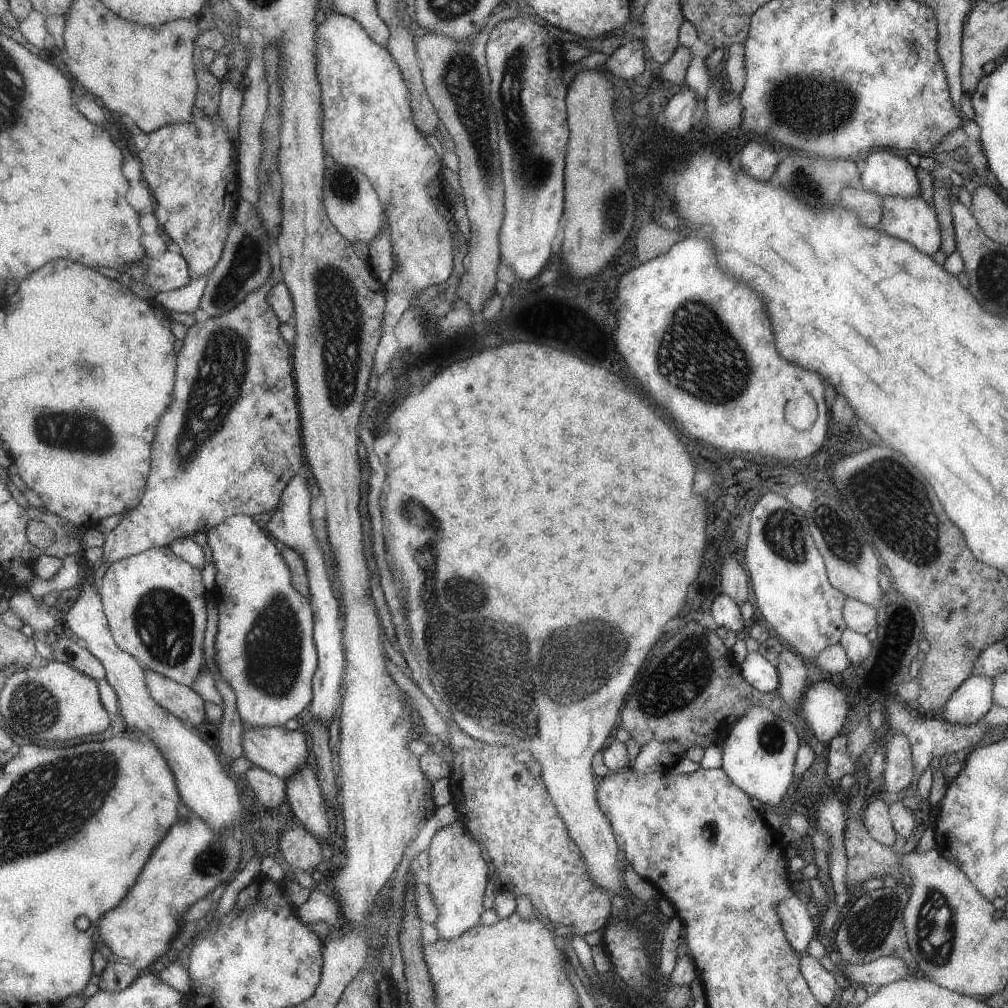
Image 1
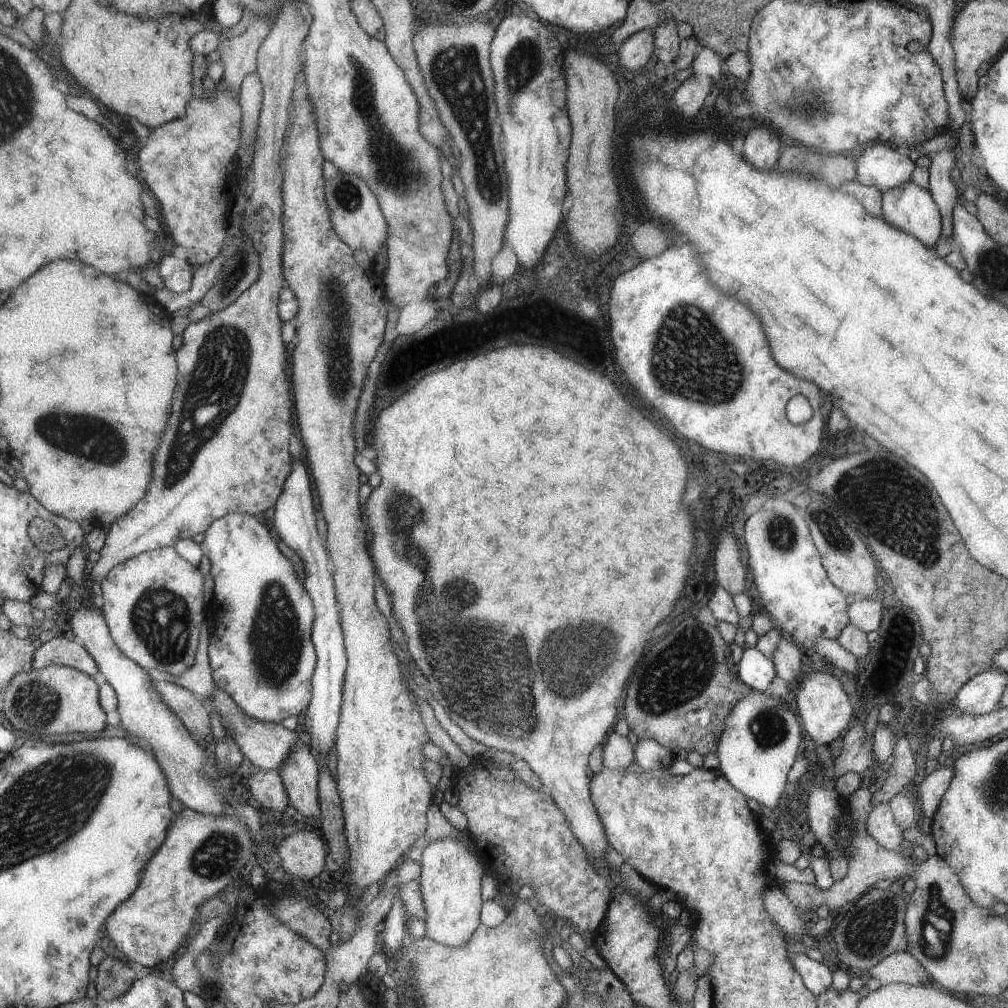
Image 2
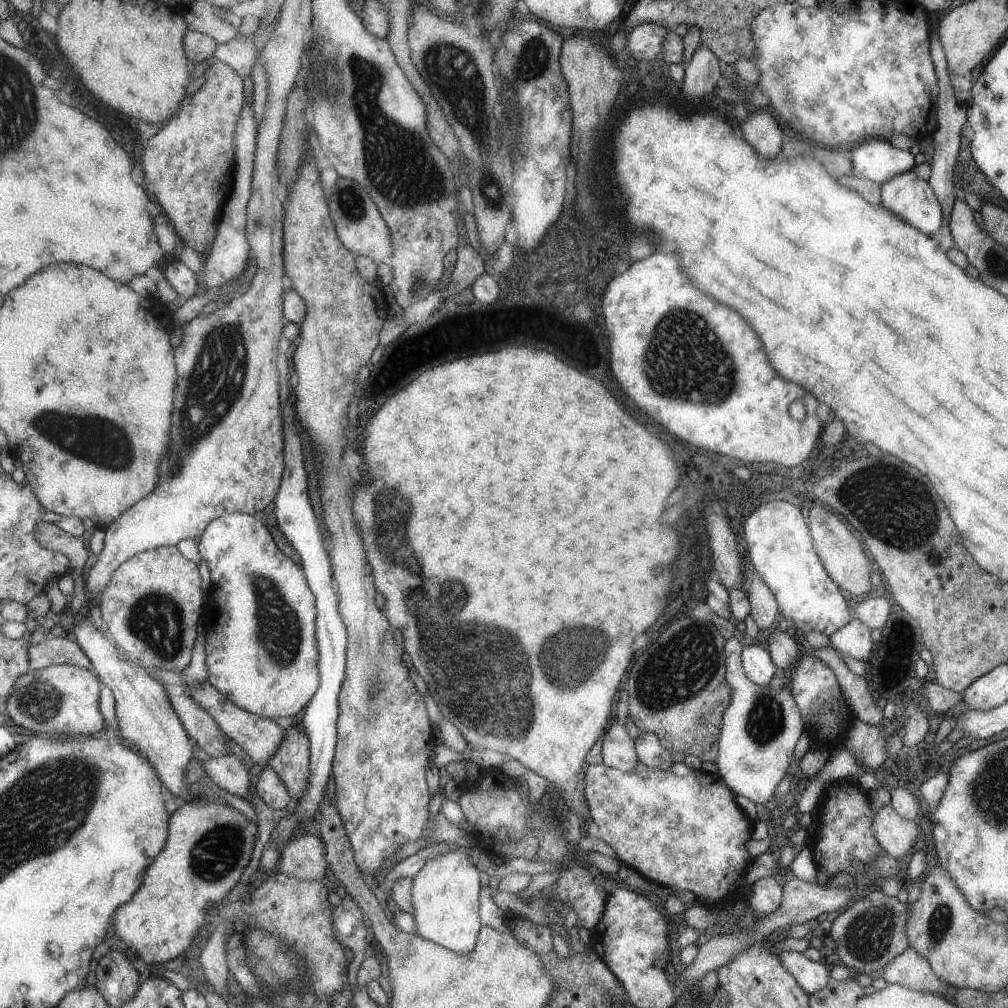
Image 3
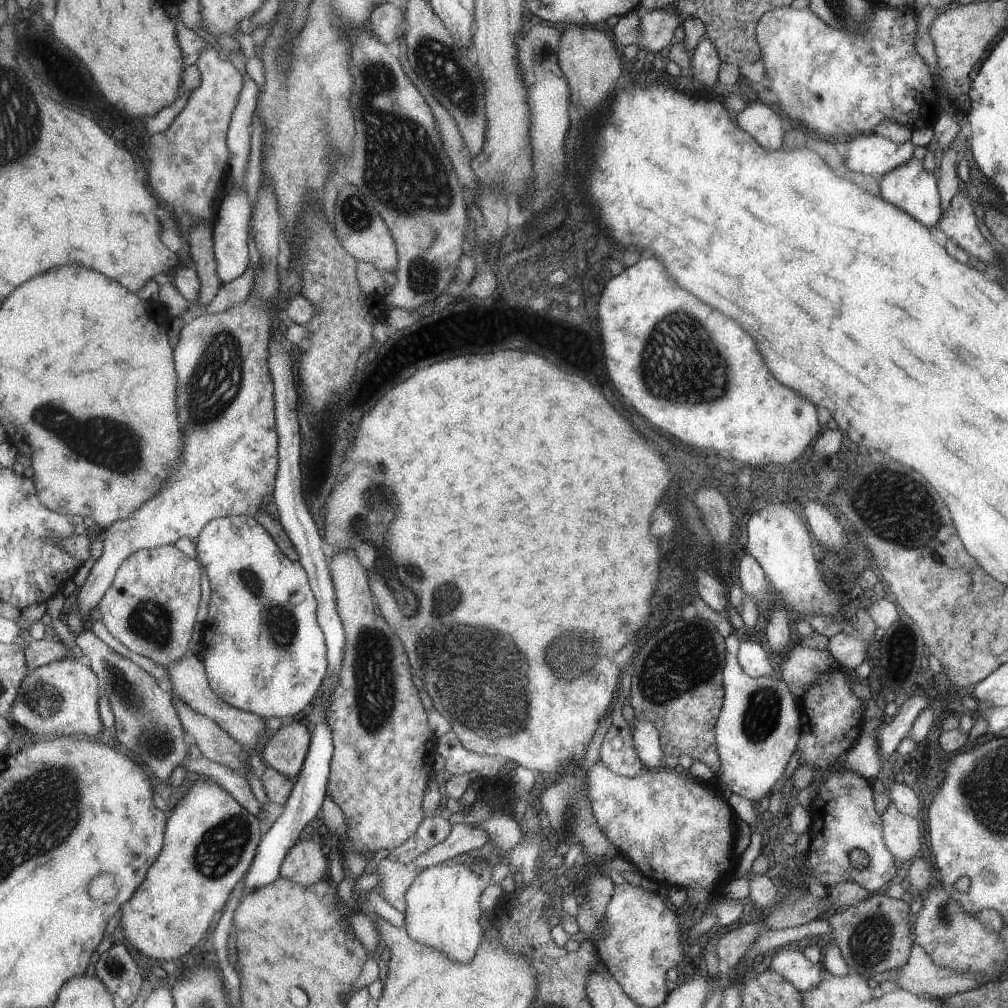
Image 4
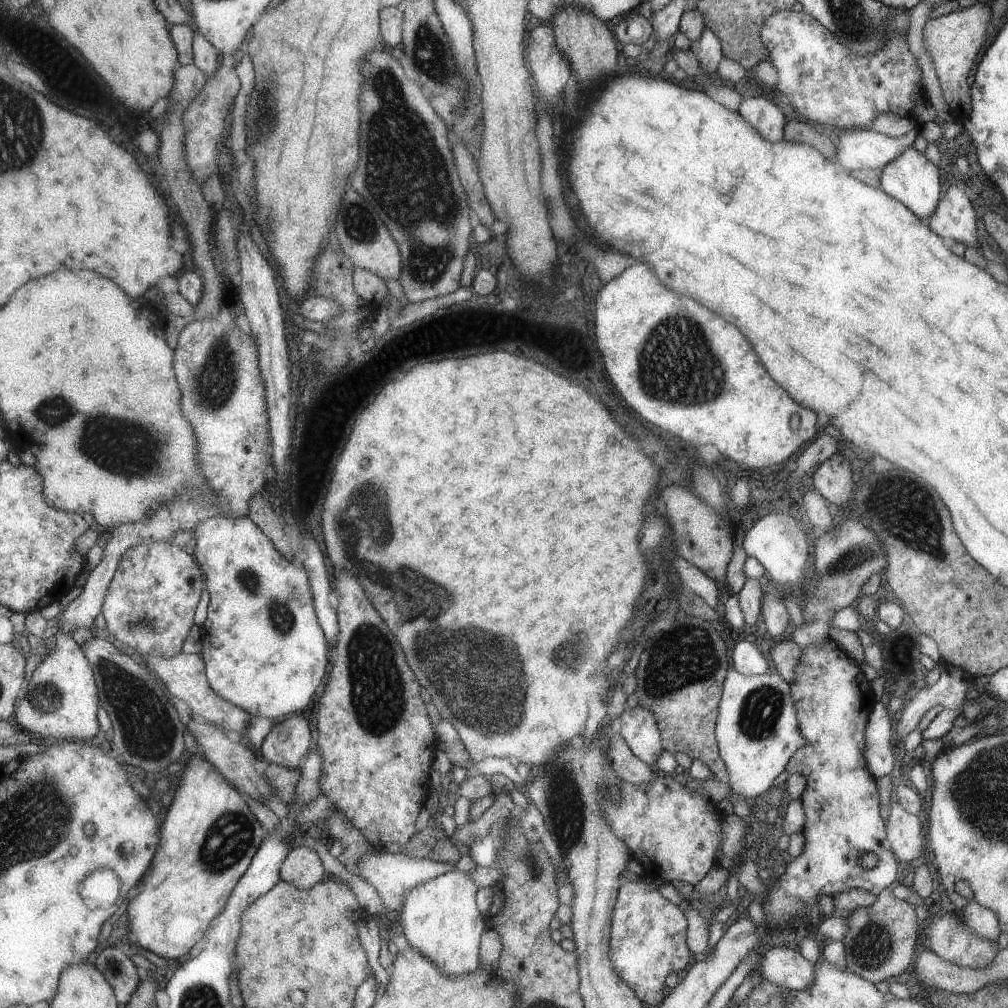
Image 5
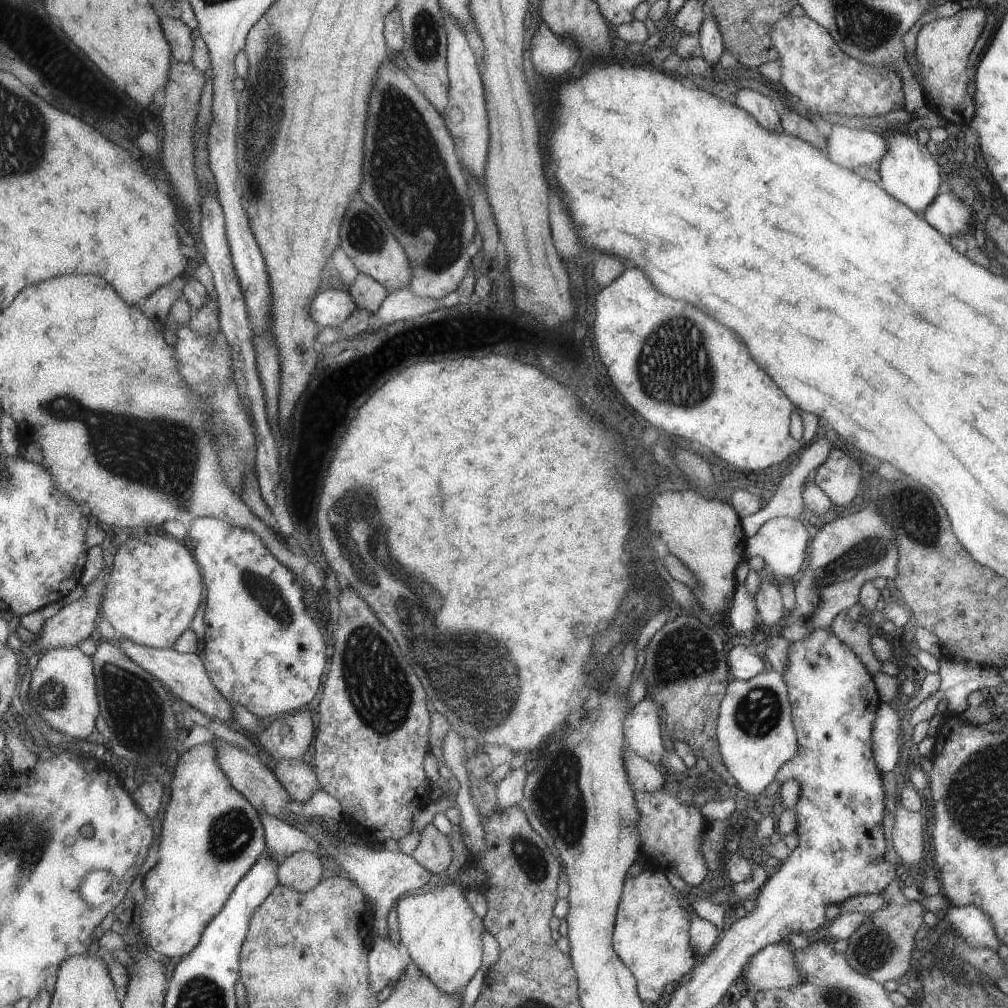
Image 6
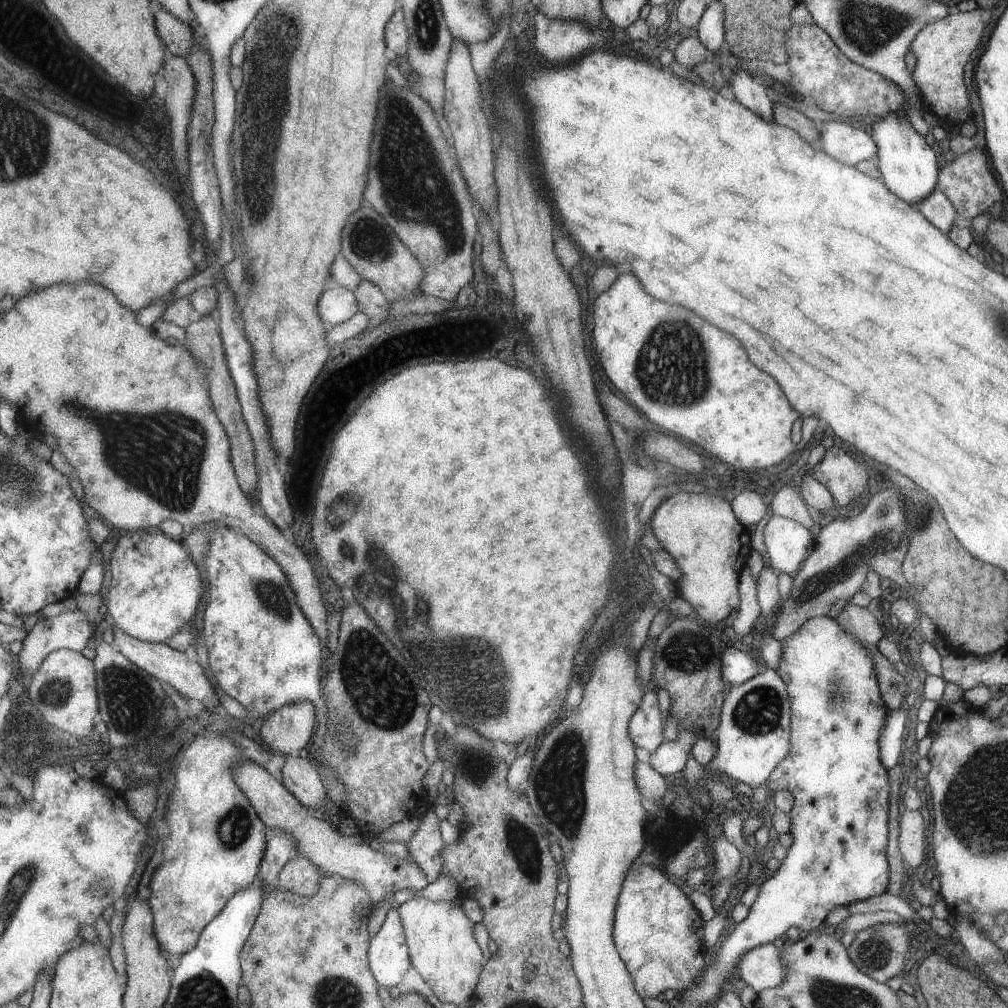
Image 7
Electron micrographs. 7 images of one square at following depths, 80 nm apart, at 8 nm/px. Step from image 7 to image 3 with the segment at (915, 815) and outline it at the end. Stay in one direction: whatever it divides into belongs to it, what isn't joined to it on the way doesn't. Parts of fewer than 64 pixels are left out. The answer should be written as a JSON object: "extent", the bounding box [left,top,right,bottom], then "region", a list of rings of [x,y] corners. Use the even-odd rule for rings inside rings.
{"extent":[872,804,921,860],"region":[[[889,804],[881,806],[879,811],[873,814],[872,829],[877,844],[886,854],[898,860],[911,850],[915,838],[921,836],[917,821],[909,822],[899,818]]]}

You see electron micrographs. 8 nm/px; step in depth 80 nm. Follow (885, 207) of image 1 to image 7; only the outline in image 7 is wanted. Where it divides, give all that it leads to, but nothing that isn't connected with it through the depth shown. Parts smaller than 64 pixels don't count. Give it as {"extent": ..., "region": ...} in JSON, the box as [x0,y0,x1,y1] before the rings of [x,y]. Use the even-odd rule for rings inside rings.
{"extent":[871,111,935,205],"region":[[[903,111],[889,112],[871,128],[871,135],[877,144],[877,169],[885,188],[905,202],[915,205],[918,200],[927,198],[935,188],[935,154],[925,144],[925,140],[913,130]]]}

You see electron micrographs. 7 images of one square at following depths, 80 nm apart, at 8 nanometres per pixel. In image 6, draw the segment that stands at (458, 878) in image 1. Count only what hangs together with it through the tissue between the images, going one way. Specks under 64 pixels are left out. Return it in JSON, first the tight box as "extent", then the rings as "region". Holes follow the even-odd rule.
{"extent":[395,878,484,994],"region":[[[451,878],[451,880],[445,879],[444,881],[441,887],[434,886],[433,881],[432,886],[422,889],[420,892],[409,893],[405,897],[401,897],[395,907],[399,921],[400,943],[407,949],[411,963],[419,970],[423,970],[429,976],[429,980],[433,980],[437,988],[441,988],[441,992],[453,994],[453,992],[462,991],[481,967],[480,963],[483,959],[481,932],[483,932],[484,922],[469,906],[464,896],[465,888],[461,884],[456,885],[456,879]]]}

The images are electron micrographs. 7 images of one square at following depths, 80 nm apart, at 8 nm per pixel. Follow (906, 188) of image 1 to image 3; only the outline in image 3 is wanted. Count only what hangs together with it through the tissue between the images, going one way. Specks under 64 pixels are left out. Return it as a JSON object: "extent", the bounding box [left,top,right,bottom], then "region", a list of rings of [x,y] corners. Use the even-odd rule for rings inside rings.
{"extent":[850,138,915,184],"region":[[[878,138],[851,148],[850,156],[853,158],[851,175],[877,184],[912,170],[915,165],[910,150],[899,150],[889,141]]]}

